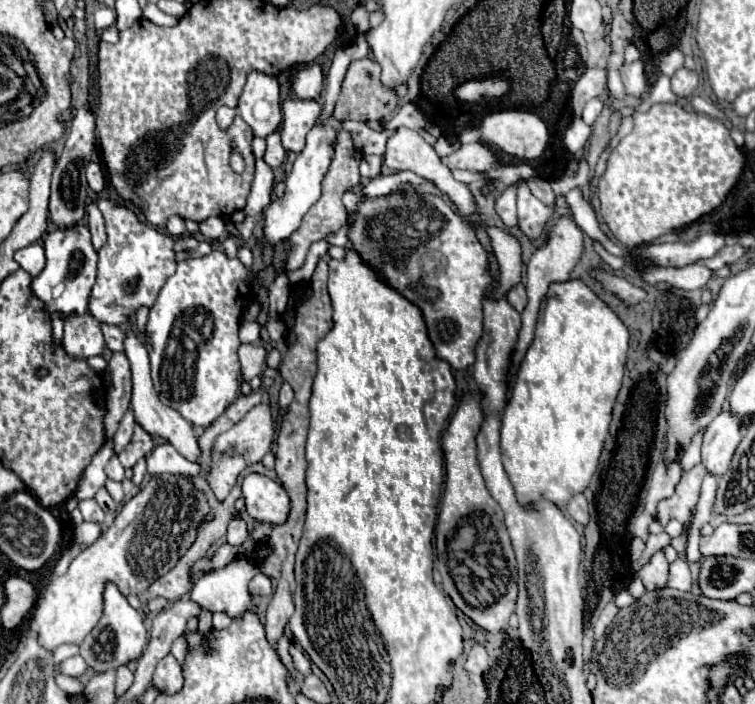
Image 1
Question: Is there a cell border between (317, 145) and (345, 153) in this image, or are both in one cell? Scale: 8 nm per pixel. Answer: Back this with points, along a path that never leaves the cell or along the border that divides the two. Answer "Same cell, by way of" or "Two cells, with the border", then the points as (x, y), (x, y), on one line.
Two cells, with the border (301, 223), (307, 210), (310, 210), (310, 207), (320, 198), (321, 182), (329, 169), (334, 149)

